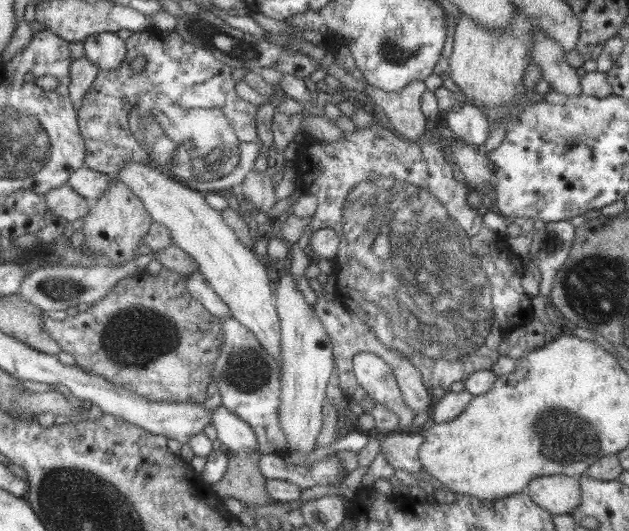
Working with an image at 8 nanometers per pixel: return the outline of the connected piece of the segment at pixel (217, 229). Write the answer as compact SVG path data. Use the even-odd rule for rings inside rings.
M141 163L126 164L114 175L140 199L149 218L165 226L172 243L196 262L198 272L228 306L232 317L252 332L264 351L277 361L280 370L280 327L274 295L270 292L266 267L258 261L252 248L238 241L220 216L220 211L210 208L204 201L202 192L196 192L196 189L172 180L166 173Z

